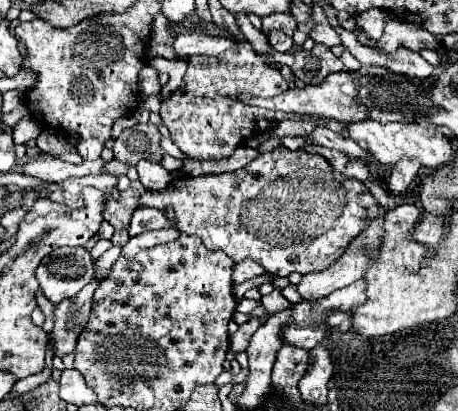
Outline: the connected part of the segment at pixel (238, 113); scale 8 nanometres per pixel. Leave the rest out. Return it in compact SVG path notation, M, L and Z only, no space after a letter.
M250 46L229 49L219 56L195 56L187 58L185 82L161 104L161 120L171 132L171 140L195 160L223 160L233 156L235 148L249 138L261 134L255 112L259 108L247 106L235 98L235 94L255 94L273 98L283 94L289 84L283 80L277 68L265 64L261 56Z

